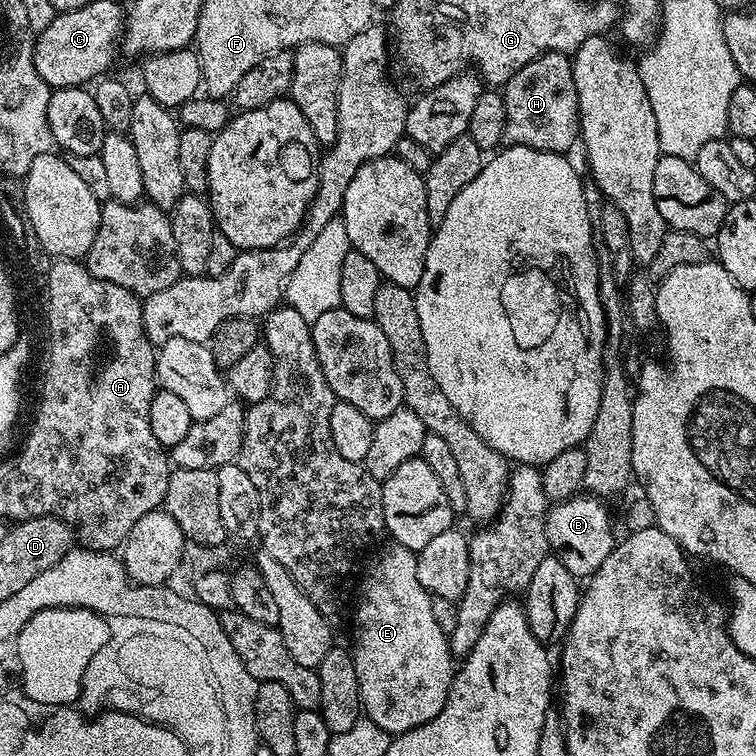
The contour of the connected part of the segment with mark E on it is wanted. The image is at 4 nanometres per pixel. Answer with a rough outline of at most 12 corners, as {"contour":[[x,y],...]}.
{"contour":[[395,542],[356,608],[363,715],[389,734],[436,717],[449,633]]}

